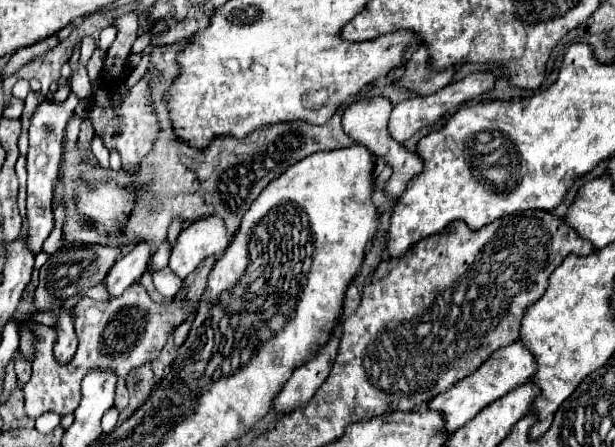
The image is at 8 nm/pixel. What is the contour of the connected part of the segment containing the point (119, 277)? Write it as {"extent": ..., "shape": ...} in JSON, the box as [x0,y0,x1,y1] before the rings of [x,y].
{"extent":[105,242,151,296],"shape":[[[137,242],[125,256],[121,256],[105,278],[111,296],[119,296],[127,286],[139,282],[143,272],[149,270],[151,256],[149,242]]]}

